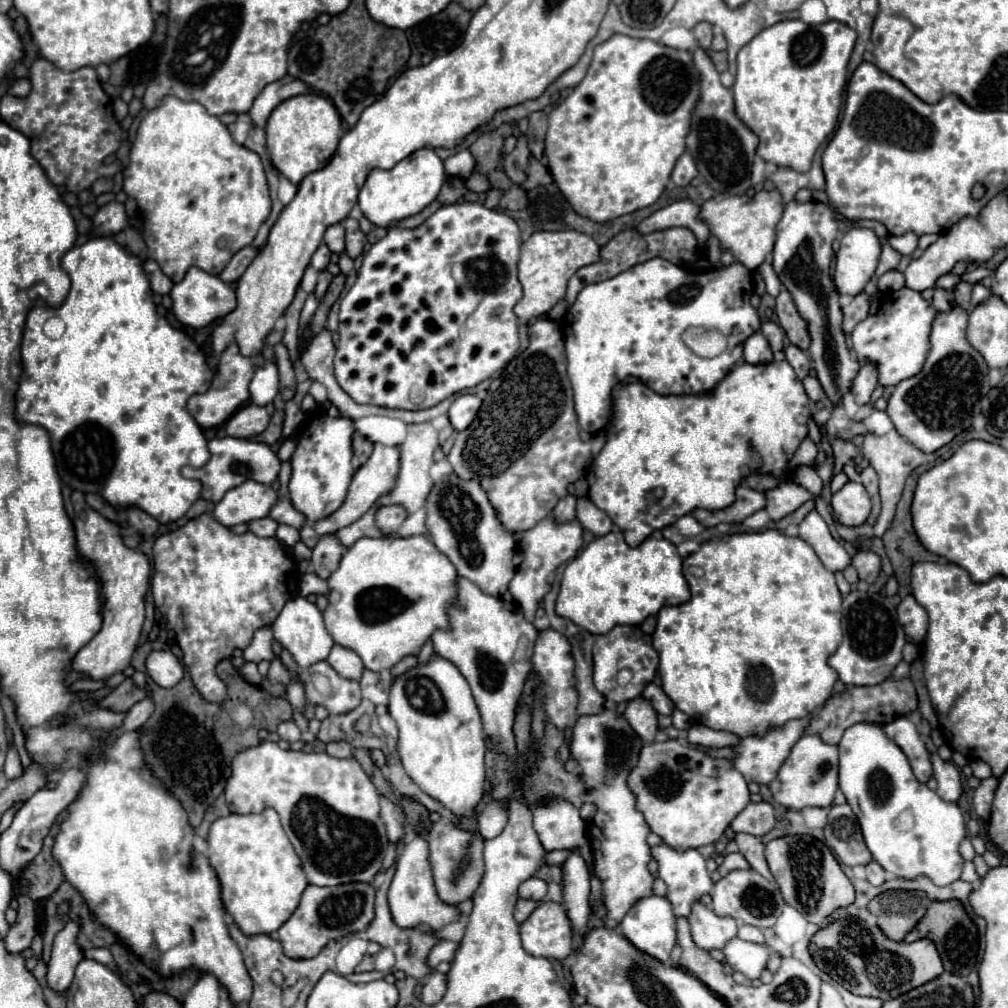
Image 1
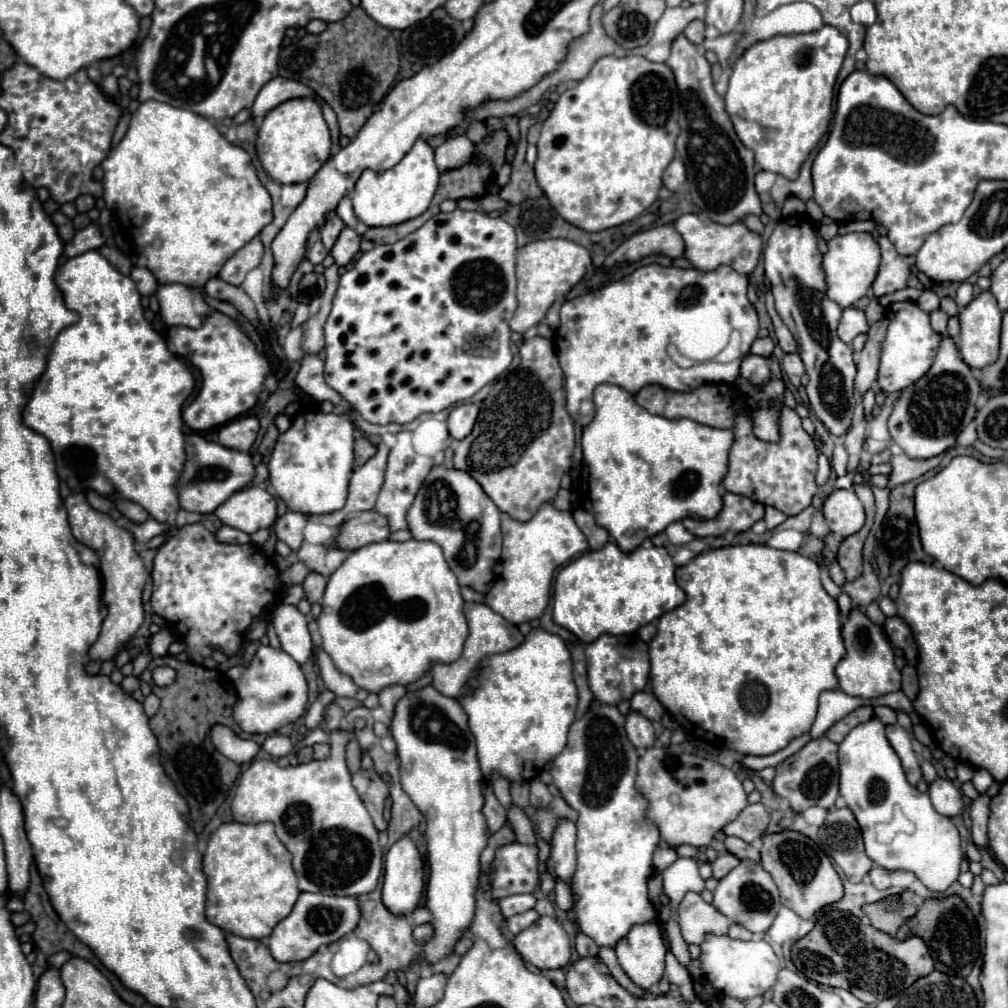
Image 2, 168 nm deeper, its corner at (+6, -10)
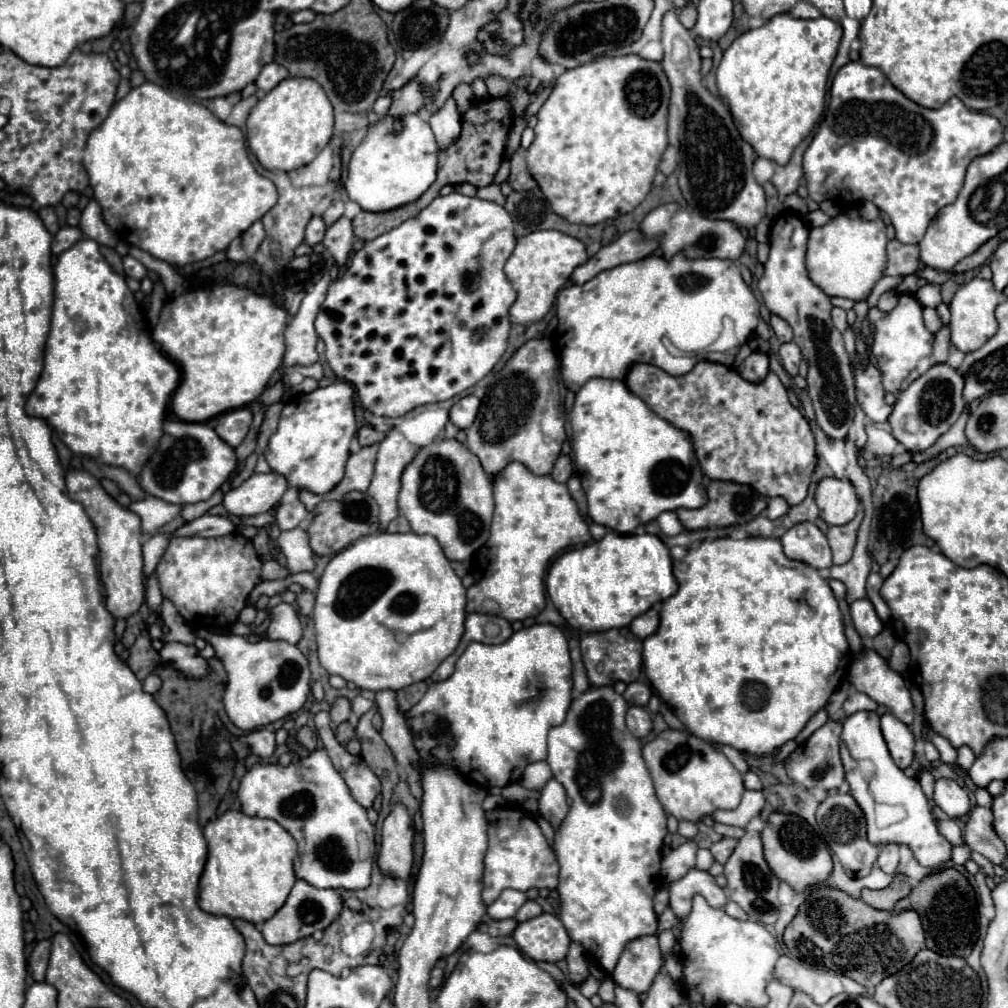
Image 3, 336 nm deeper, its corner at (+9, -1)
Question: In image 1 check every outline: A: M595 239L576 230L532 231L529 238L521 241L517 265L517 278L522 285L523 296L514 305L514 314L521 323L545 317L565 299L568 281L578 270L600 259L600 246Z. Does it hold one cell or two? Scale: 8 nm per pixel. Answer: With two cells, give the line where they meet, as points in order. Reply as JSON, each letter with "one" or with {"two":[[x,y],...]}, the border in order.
{"A":"one"}

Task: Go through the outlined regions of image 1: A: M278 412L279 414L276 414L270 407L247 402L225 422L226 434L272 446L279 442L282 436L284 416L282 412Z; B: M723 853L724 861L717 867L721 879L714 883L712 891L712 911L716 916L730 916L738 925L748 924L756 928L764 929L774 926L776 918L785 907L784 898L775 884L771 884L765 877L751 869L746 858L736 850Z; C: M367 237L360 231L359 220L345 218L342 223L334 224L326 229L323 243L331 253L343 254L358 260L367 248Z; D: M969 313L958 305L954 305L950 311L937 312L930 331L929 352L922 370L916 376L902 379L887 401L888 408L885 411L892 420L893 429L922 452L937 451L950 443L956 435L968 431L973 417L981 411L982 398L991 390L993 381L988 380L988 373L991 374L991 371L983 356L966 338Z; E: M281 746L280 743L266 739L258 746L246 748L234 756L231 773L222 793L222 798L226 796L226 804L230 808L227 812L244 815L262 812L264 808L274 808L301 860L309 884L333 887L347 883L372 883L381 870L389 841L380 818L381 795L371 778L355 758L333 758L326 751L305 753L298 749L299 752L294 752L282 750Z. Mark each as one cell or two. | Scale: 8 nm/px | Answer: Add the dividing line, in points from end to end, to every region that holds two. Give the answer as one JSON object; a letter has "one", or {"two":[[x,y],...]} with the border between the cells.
{"A":{"two":[[272,411],[266,427],[250,438]]},"B":{"two":[[750,869],[734,869],[721,877]]},"C":{"two":[[342,223],[344,238],[345,252]]},"D":"one","E":"one"}

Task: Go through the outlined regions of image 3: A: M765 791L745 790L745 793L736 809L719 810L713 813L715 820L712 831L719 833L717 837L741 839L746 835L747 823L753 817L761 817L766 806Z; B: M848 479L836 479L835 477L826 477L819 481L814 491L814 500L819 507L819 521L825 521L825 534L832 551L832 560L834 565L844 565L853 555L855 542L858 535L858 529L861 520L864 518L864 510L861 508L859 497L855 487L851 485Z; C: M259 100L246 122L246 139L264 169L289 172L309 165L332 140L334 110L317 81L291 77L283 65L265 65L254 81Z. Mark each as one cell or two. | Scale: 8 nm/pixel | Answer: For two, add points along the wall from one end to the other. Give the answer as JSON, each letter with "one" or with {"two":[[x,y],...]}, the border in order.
{"A":{"two":[[715,822],[737,826],[746,830]]},"B":{"two":[[860,506],[853,518],[848,522],[839,525],[828,525],[826,527]]},"C":{"two":[[289,76],[266,93],[260,95]]}}

